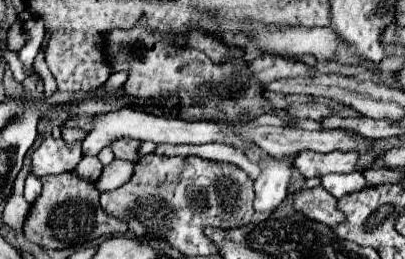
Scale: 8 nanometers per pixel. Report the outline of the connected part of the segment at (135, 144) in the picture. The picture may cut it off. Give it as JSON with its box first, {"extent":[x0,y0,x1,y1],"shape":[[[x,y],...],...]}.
{"extent":[111,139,141,163],"shape":[[[121,139],[111,145],[117,159],[125,159],[125,161],[133,161],[133,163],[139,161],[139,147],[141,147],[141,141],[137,141],[137,139]]]}

